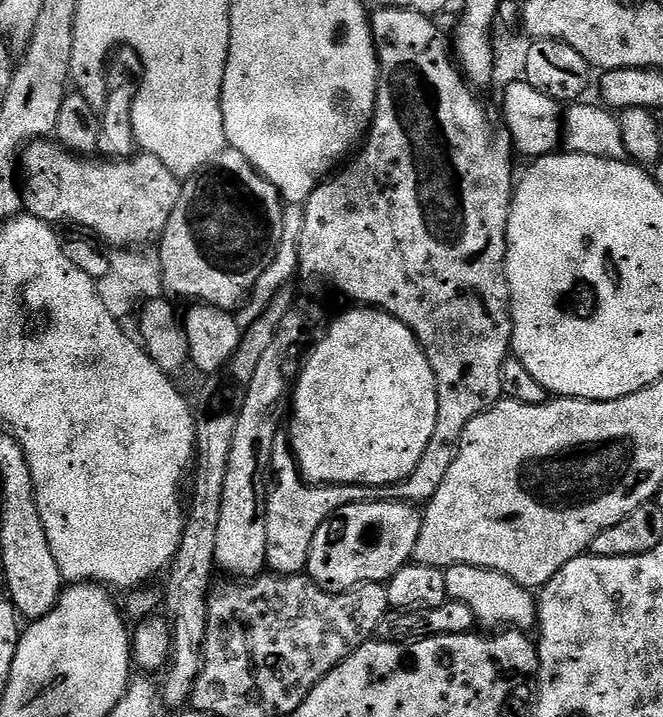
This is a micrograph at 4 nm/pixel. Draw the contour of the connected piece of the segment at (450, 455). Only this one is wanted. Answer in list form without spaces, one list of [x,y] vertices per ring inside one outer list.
[[[377,7],[375,11],[371,13],[370,19],[372,22],[372,37],[376,43],[376,53],[378,54],[378,62],[380,63],[380,81],[378,82],[378,94],[376,95],[376,109],[372,115],[372,126],[368,129],[366,139],[363,141],[362,147],[359,149],[359,152],[361,151],[360,157],[358,157],[353,164],[345,163],[343,167],[335,173],[335,175],[317,184],[315,190],[310,194],[310,198],[305,200],[303,203],[305,208],[305,221],[302,225],[302,232],[298,245],[298,276],[299,279],[321,280],[324,284],[333,284],[333,286],[336,287],[346,299],[352,300],[348,302],[351,302],[353,305],[378,308],[382,312],[389,312],[389,314],[394,318],[398,318],[404,325],[406,325],[406,327],[408,327],[409,330],[411,330],[414,334],[414,338],[418,338],[418,342],[422,346],[422,350],[426,354],[426,358],[434,370],[436,389],[438,390],[438,422],[434,422],[434,435],[430,437],[430,446],[426,446],[426,454],[422,454],[418,466],[414,466],[414,474],[410,474],[402,482],[391,484],[385,488],[363,488],[357,484],[309,484],[308,481],[300,475],[300,469],[296,467],[296,456],[292,453],[292,446],[289,437],[284,434],[276,436],[274,438],[274,448],[270,450],[270,466],[268,467],[270,473],[270,487],[268,490],[268,501],[266,502],[266,568],[269,573],[277,576],[299,576],[305,571],[305,569],[307,569],[308,559],[310,558],[310,542],[314,542],[314,534],[318,530],[318,526],[322,526],[322,522],[326,522],[330,517],[335,516],[336,512],[342,506],[346,506],[347,504],[366,504],[369,500],[399,500],[413,506],[427,505],[428,500],[434,498],[434,494],[438,494],[438,486],[442,486],[442,478],[446,478],[446,470],[450,470],[450,462],[454,462],[454,458],[456,457],[456,447],[460,444],[460,435],[462,434],[462,430],[466,430],[466,426],[470,426],[470,422],[474,422],[474,418],[478,418],[478,414],[490,410],[502,399],[502,366],[504,365],[504,361],[508,359],[512,347],[512,299],[510,298],[510,290],[508,289],[508,279],[504,273],[504,259],[506,258],[506,246],[508,245],[508,219],[510,218],[510,210],[512,209],[512,194],[514,191],[514,176],[512,180],[513,149],[509,147],[505,141],[504,145],[502,141],[496,140],[495,134],[492,133],[492,124],[488,121],[488,116],[484,113],[483,106],[476,101],[475,94],[477,95],[477,93],[466,83],[465,77],[462,75],[454,59],[454,52],[450,47],[449,37],[445,35],[442,30],[438,30],[437,26],[434,26],[432,17],[424,16],[421,12],[413,12],[410,8]]]

